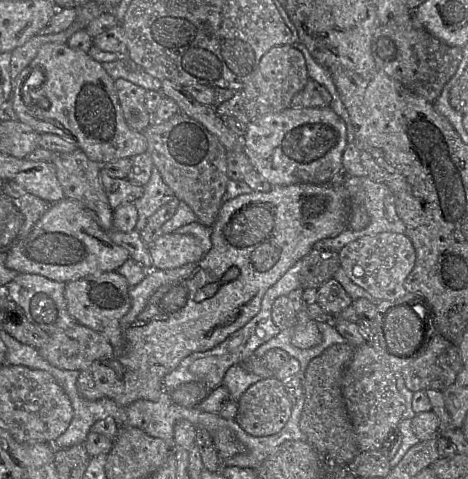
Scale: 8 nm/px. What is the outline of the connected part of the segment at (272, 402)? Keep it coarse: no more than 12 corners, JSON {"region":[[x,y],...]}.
{"region":[[261,379],[237,401],[249,435],[279,432],[292,403],[283,382]]}

